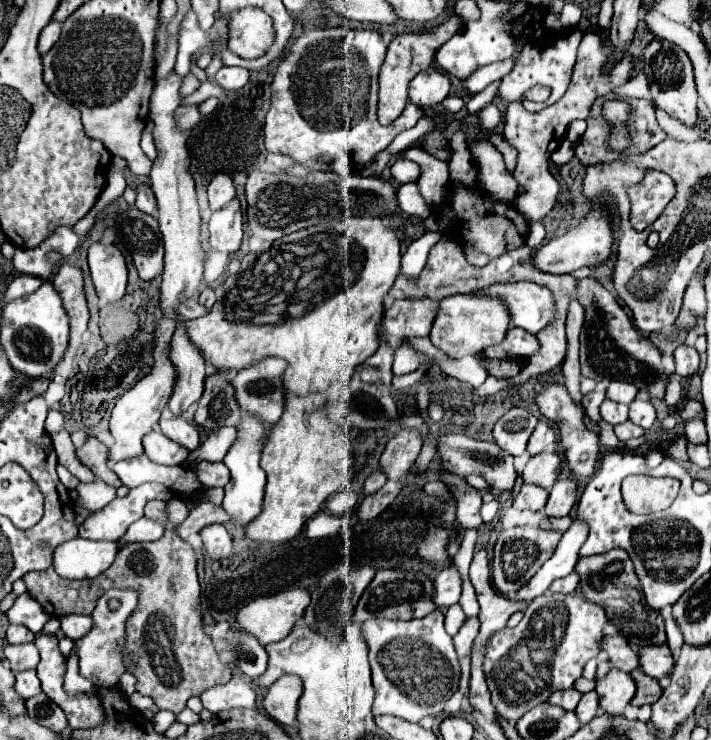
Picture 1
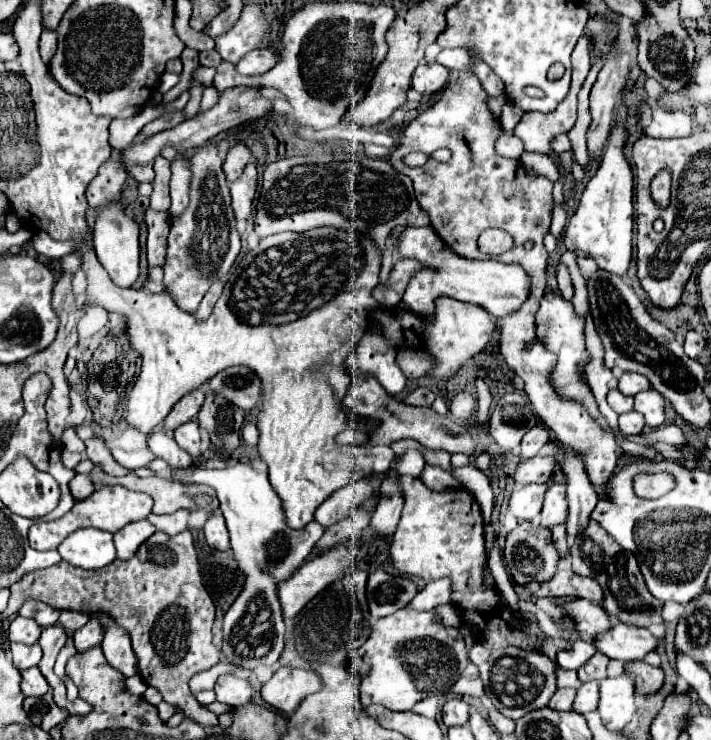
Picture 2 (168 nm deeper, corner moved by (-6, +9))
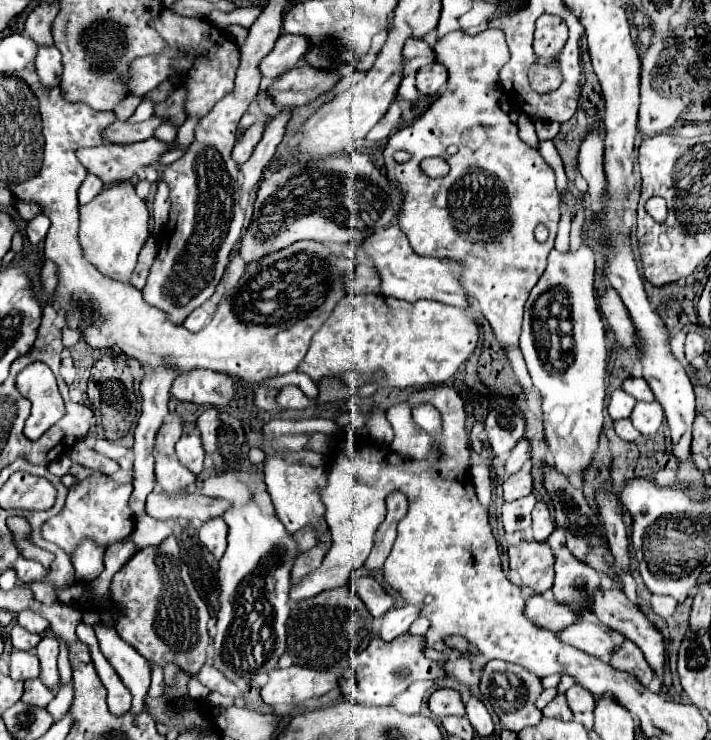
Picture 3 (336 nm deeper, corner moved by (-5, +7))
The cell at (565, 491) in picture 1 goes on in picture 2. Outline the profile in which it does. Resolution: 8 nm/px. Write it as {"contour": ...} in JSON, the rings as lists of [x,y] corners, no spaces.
{"contour":[[[551,484],[545,492],[545,502],[541,510],[541,526],[551,528],[567,520],[567,502],[565,502],[565,484]]]}

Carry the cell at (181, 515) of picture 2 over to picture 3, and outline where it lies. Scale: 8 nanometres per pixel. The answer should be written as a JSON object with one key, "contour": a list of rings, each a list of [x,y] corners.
{"contour":[[[148,514],[134,520],[134,532],[130,534],[136,550],[146,546],[158,546],[166,536],[172,534],[172,528],[168,522],[160,522],[150,518]]]}

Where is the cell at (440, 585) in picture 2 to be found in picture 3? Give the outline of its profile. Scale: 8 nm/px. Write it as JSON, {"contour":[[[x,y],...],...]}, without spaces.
{"contour":[[[398,606],[388,610],[388,614],[384,614],[382,620],[378,622],[378,636],[384,642],[392,642],[394,638],[408,630],[408,626],[418,618],[418,612],[420,612],[418,606]]]}

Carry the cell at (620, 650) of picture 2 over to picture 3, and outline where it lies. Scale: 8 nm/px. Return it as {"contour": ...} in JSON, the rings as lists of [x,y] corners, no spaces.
{"contour":[[[578,620],[570,624],[566,630],[556,632],[556,636],[564,642],[570,644],[590,656],[610,656],[612,650],[616,650],[616,644],[612,642],[610,634],[604,632],[598,624],[588,622],[588,620]]]}

